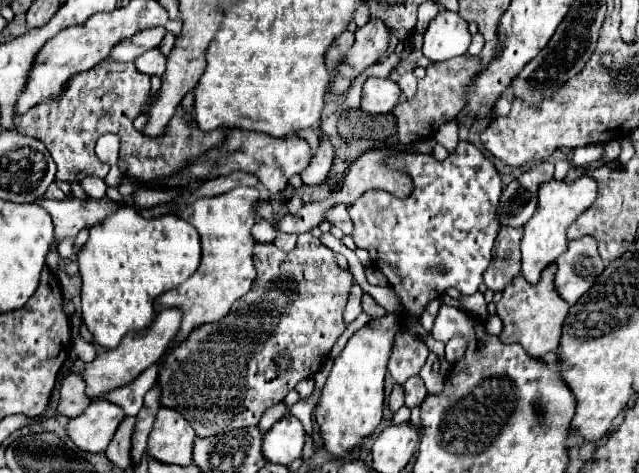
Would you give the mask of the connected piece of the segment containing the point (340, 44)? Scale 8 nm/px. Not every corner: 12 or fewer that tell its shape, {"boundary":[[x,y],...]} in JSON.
{"boundary":[[347,30],[335,38],[325,54],[329,72],[353,46],[355,34]]}

